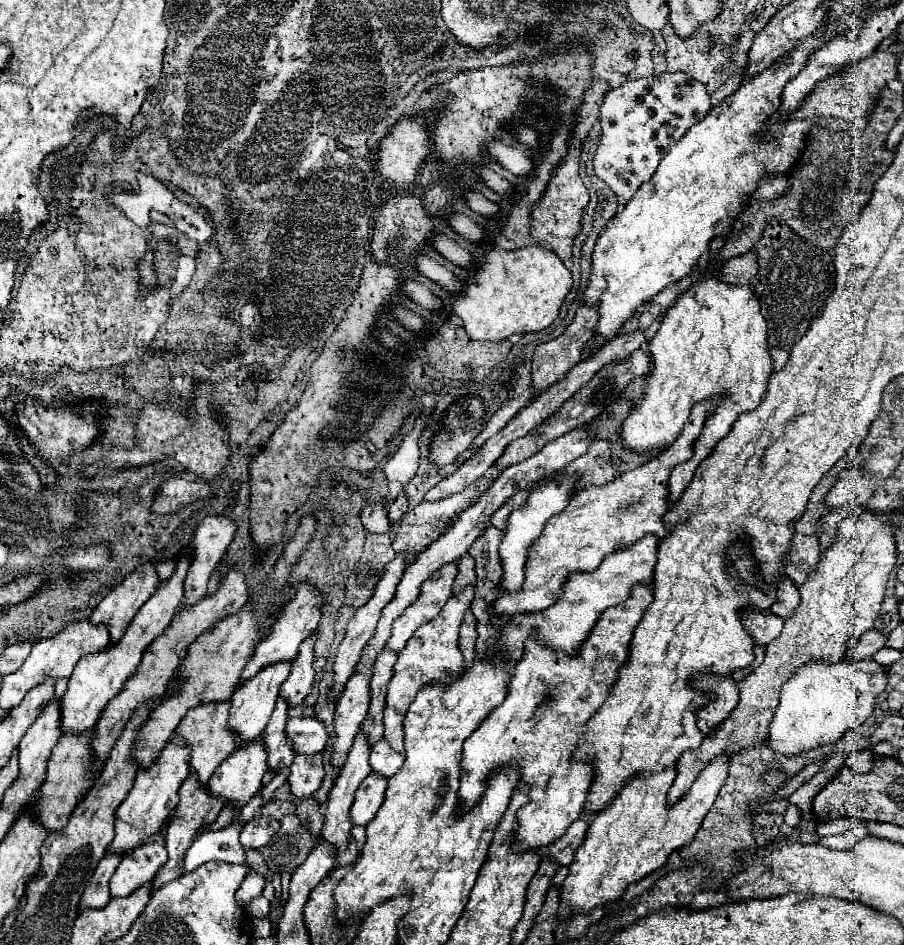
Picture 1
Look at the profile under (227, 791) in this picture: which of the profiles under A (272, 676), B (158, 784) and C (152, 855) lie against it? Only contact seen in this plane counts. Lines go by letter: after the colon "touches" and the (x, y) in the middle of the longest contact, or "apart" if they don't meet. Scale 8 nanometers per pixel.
A: touches (250, 742)
B: apart
C: apart

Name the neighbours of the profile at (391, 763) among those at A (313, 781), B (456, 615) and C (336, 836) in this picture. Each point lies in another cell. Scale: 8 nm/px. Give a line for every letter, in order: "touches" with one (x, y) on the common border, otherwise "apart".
A: apart
B: touches (392, 747)
C: touches (369, 758)

